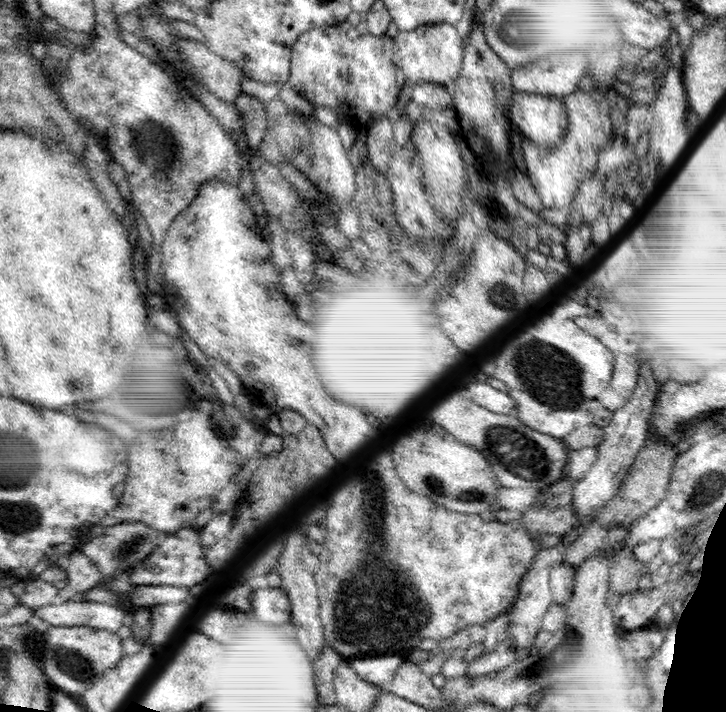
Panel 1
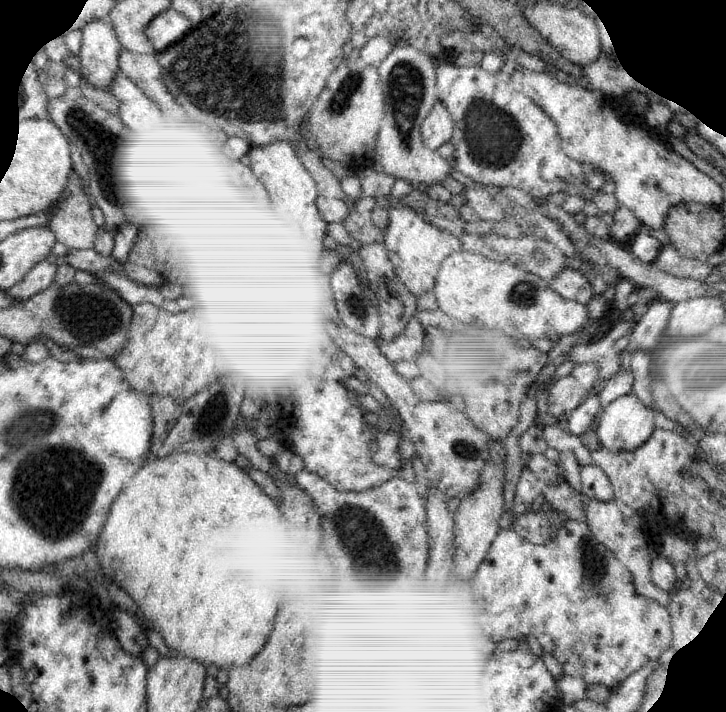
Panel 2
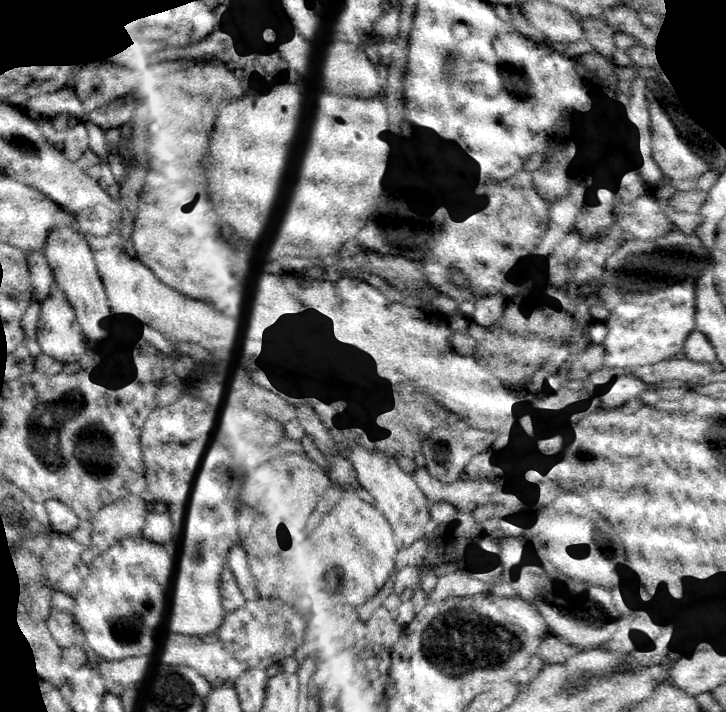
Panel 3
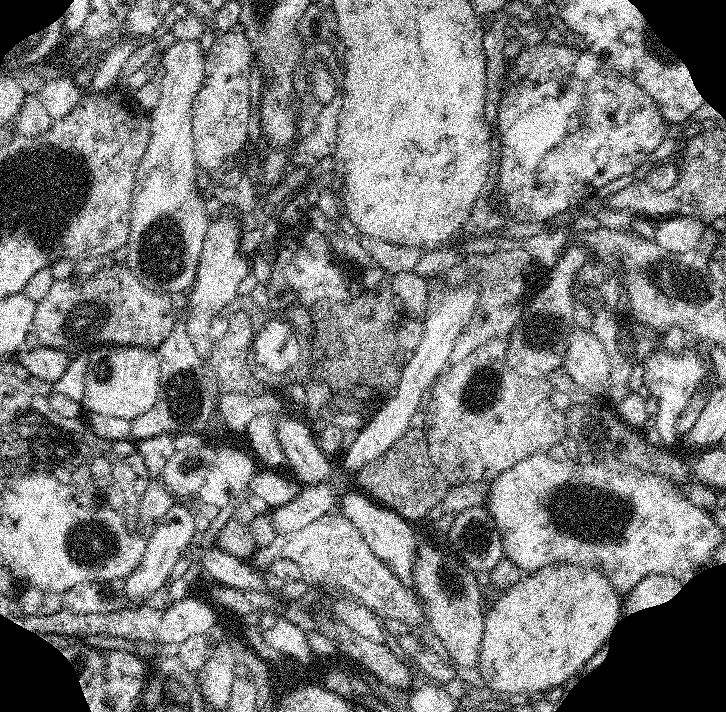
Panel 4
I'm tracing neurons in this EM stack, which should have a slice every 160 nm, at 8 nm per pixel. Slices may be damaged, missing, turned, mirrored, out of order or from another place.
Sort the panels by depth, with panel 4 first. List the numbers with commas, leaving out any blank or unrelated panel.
4, 3, 1, 2

